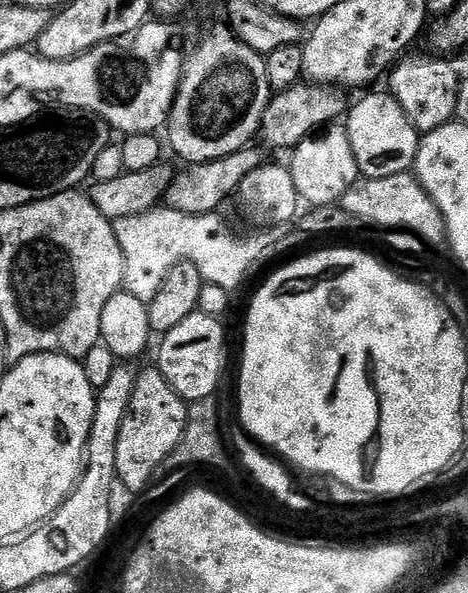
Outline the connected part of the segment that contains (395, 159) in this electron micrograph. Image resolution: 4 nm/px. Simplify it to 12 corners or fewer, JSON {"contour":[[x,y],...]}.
{"contour":[[388,91],[347,112],[362,177],[416,165],[419,133]]}

